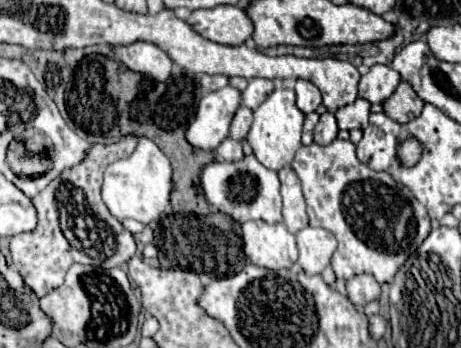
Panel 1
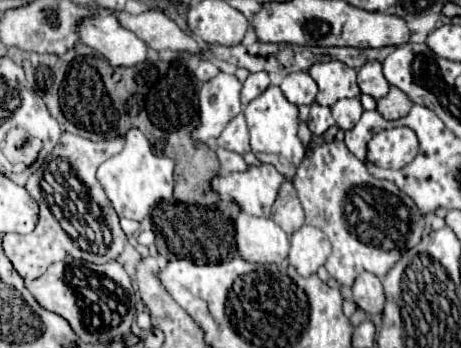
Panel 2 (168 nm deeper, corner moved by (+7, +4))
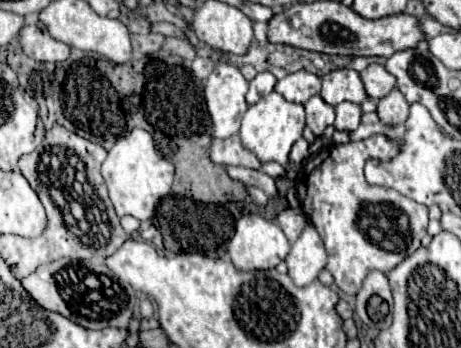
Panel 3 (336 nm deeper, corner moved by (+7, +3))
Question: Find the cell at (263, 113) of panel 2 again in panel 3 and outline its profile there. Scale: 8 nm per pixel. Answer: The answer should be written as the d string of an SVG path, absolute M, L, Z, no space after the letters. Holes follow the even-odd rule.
M271 92L265 98L261 98L257 104L249 106L249 110L243 116L239 134L241 134L243 146L249 148L261 162L279 162L285 168L287 180L295 180L297 172L289 162L289 152L291 152L291 146L301 138L303 128L305 128L303 106L287 102L281 94Z

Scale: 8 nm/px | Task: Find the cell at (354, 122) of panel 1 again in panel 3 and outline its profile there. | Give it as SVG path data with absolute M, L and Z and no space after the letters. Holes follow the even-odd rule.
M341 102L335 106L335 128L337 130L343 130L343 132L351 132L359 126L359 120L361 120L361 106L355 104L355 102Z

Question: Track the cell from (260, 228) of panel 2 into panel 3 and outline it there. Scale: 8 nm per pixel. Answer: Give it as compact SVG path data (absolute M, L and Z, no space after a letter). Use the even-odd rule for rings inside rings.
M245 214L235 226L229 254L239 270L275 268L289 254L289 242L273 220Z

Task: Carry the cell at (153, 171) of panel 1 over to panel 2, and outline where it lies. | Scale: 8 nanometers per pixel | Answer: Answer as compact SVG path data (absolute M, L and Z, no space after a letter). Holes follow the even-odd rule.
M139 129L127 131L123 151L99 165L97 179L117 215L135 221L143 221L159 201L173 197L173 161L165 155L155 155L147 137Z

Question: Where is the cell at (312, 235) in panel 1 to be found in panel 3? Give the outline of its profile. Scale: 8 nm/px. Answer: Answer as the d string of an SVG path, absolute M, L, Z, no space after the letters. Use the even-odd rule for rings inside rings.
M307 224L297 242L291 244L291 252L285 262L289 266L289 276L297 286L307 286L317 280L319 272L327 264L327 252L313 224Z

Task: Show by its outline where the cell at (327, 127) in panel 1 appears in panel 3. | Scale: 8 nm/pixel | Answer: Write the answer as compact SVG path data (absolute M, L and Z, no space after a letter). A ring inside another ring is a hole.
M313 96L307 104L305 104L305 112L307 112L307 126L311 128L311 132L315 136L319 136L327 126L333 124L335 120L335 112L333 106L329 106L321 96Z

